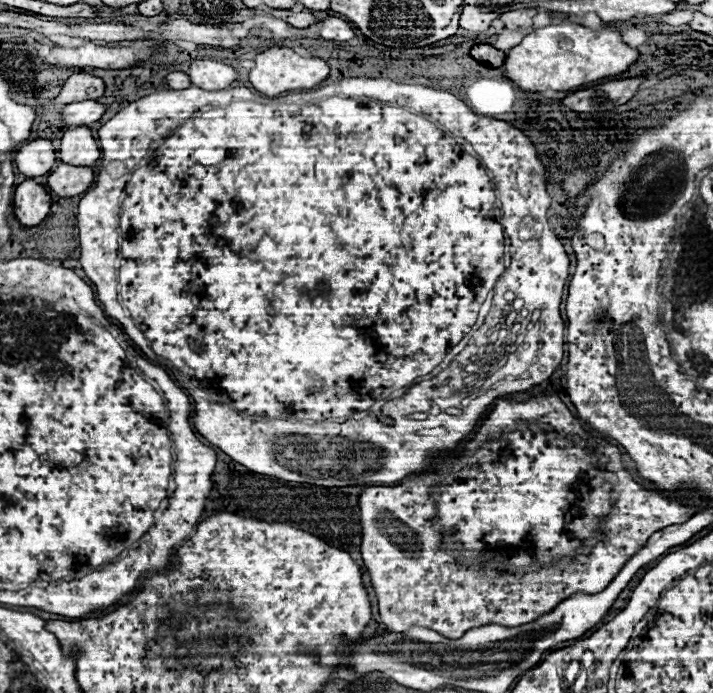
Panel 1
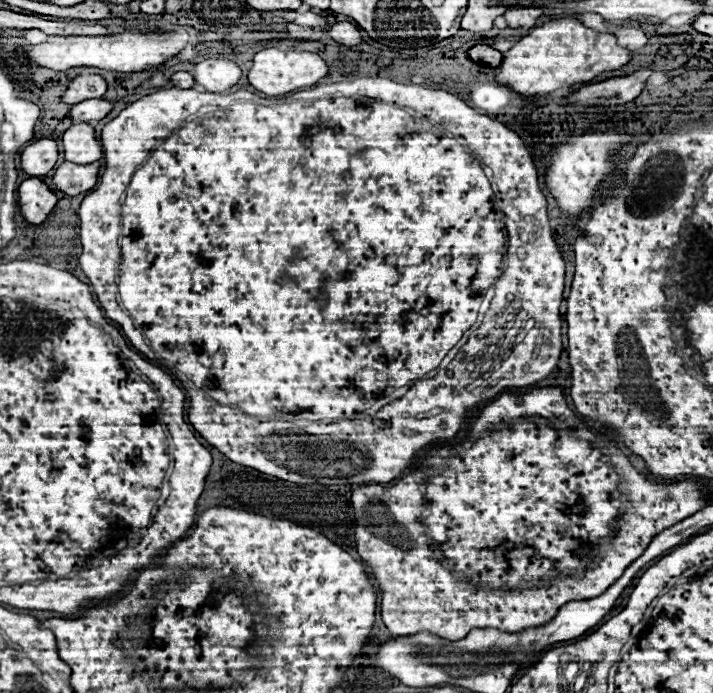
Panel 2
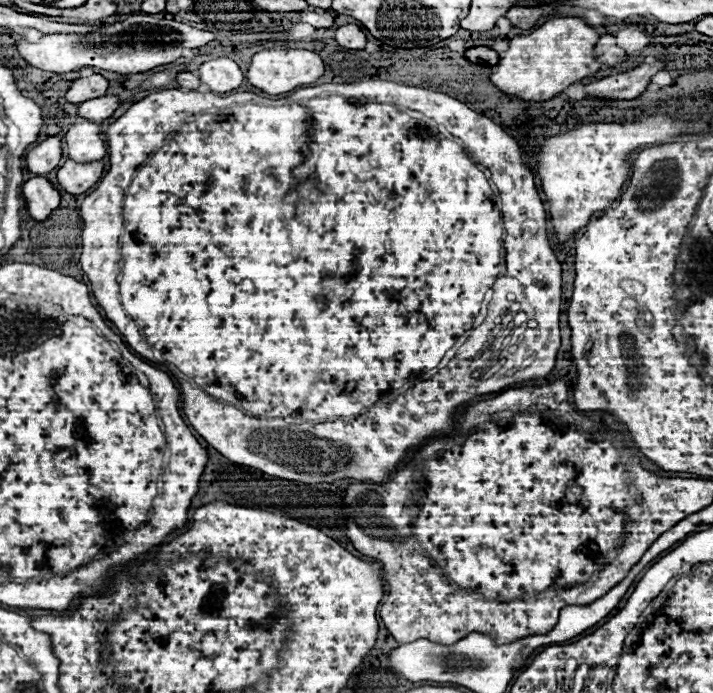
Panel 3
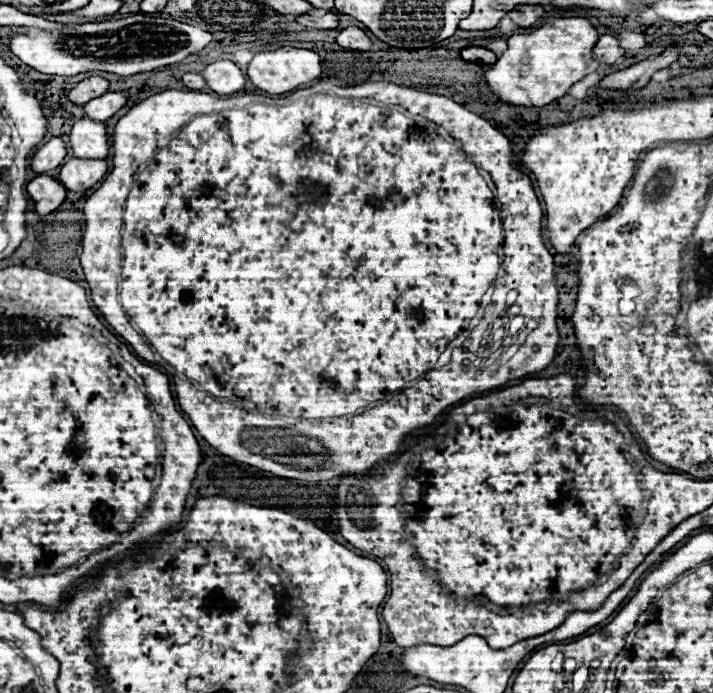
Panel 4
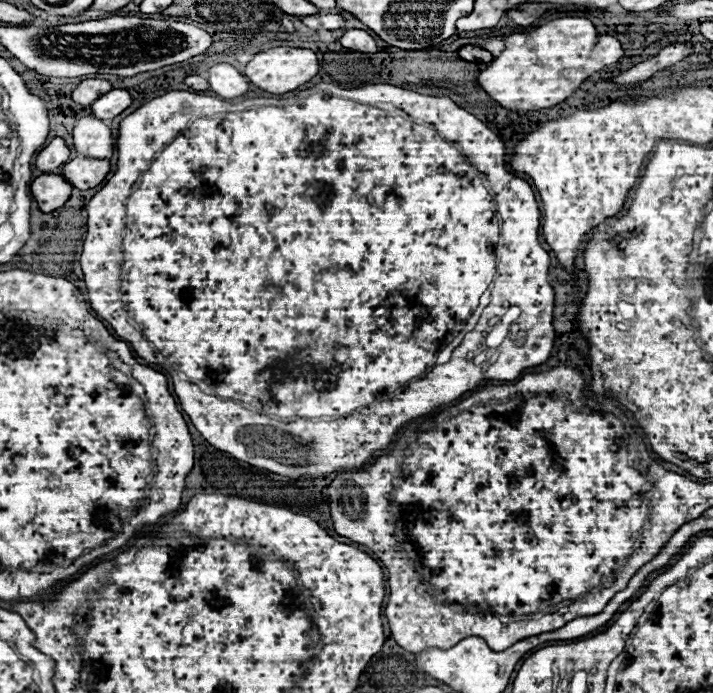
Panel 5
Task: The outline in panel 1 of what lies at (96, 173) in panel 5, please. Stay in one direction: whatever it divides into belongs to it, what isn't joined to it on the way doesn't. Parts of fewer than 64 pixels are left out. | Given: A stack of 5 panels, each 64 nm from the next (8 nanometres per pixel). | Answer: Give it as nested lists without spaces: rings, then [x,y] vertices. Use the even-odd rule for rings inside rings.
[[[58,164],[54,172],[48,176],[50,190],[60,198],[72,198],[86,188],[90,188],[94,180],[94,170],[90,166],[70,166],[70,164]]]

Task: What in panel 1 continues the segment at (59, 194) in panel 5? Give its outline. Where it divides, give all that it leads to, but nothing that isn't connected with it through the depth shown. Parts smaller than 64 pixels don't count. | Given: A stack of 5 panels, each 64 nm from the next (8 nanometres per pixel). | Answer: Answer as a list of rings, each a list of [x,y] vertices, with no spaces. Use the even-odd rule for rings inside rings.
[[[28,178],[16,186],[14,214],[22,226],[32,228],[32,226],[40,224],[48,216],[50,206],[52,206],[50,194],[46,194],[44,186],[34,182],[32,178]]]

